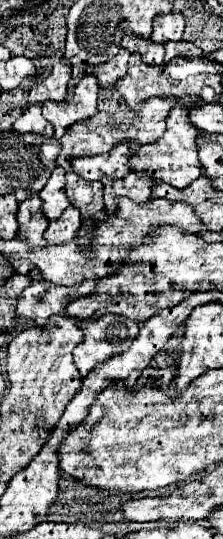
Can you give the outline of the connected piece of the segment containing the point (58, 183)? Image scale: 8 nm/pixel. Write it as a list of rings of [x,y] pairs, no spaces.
[[[57,166],[53,170],[53,174],[49,176],[45,188],[39,192],[39,198],[43,198],[43,212],[49,220],[59,218],[63,214],[63,210],[69,206],[63,184],[65,184],[65,170],[61,166]]]

